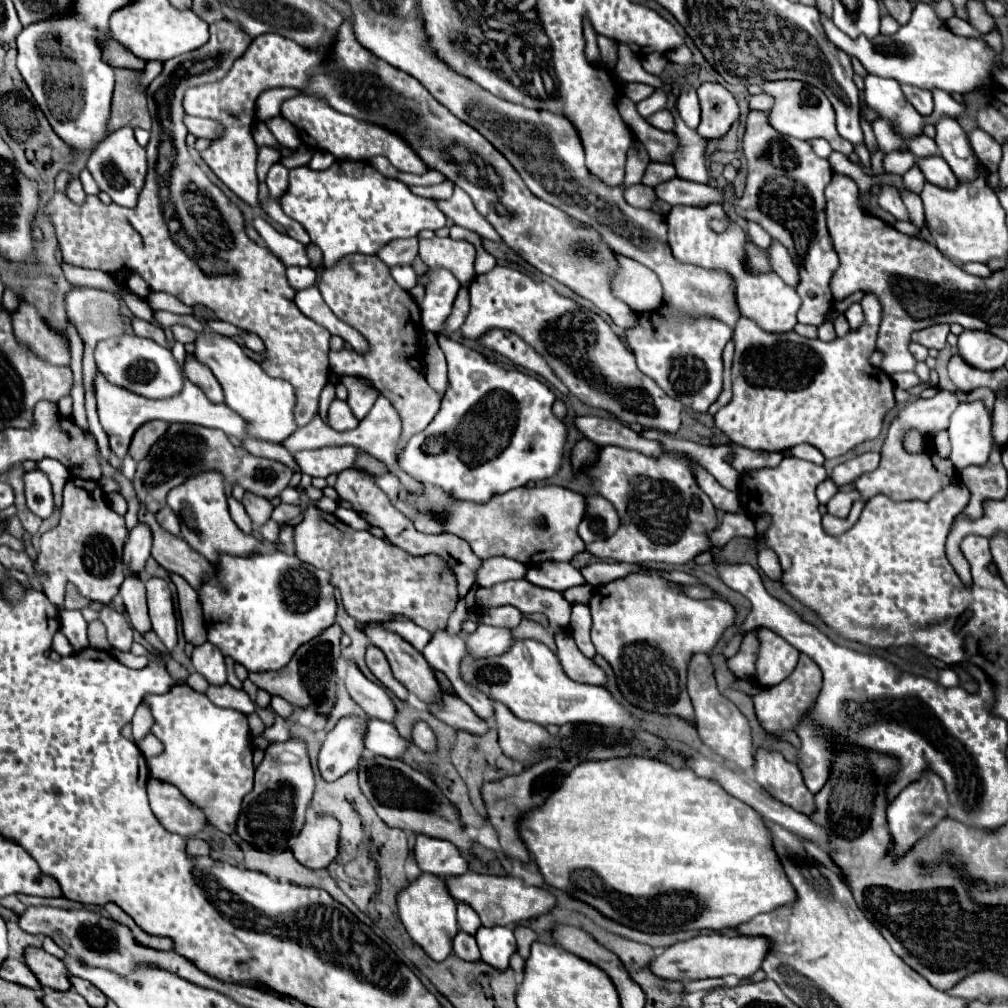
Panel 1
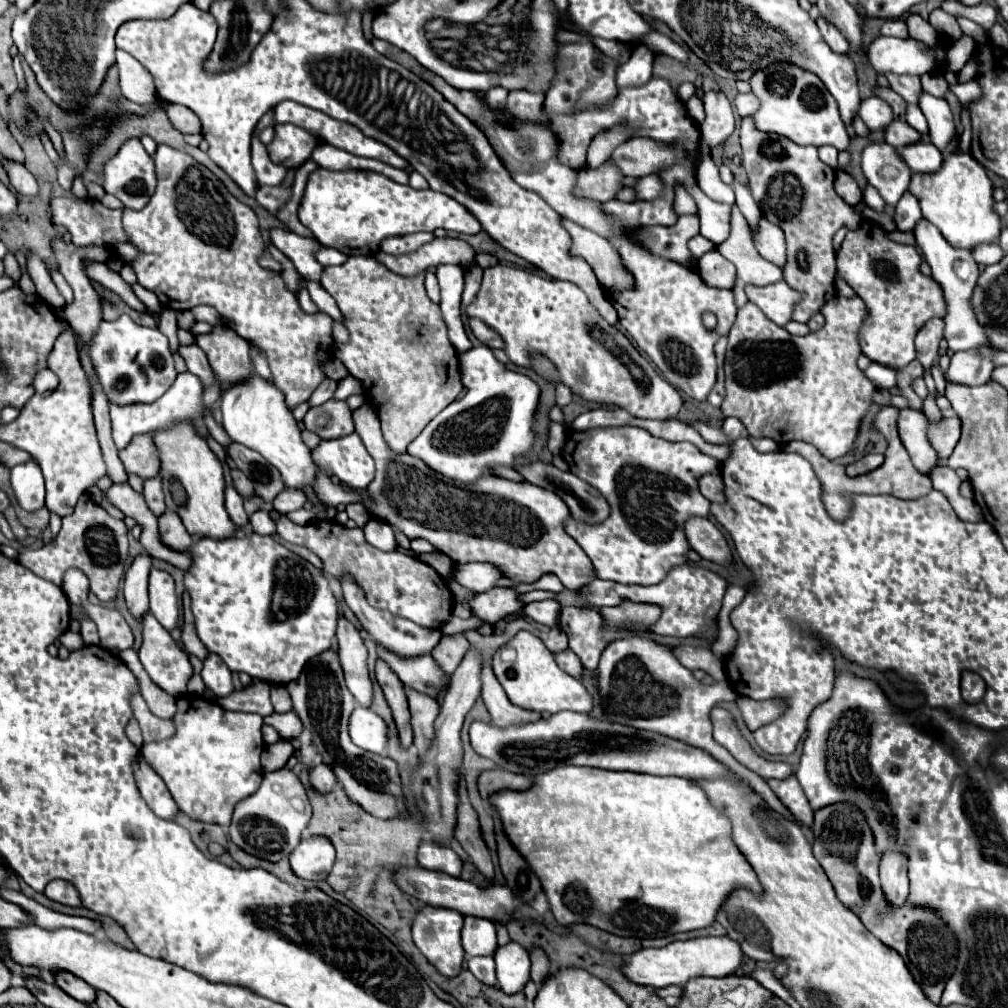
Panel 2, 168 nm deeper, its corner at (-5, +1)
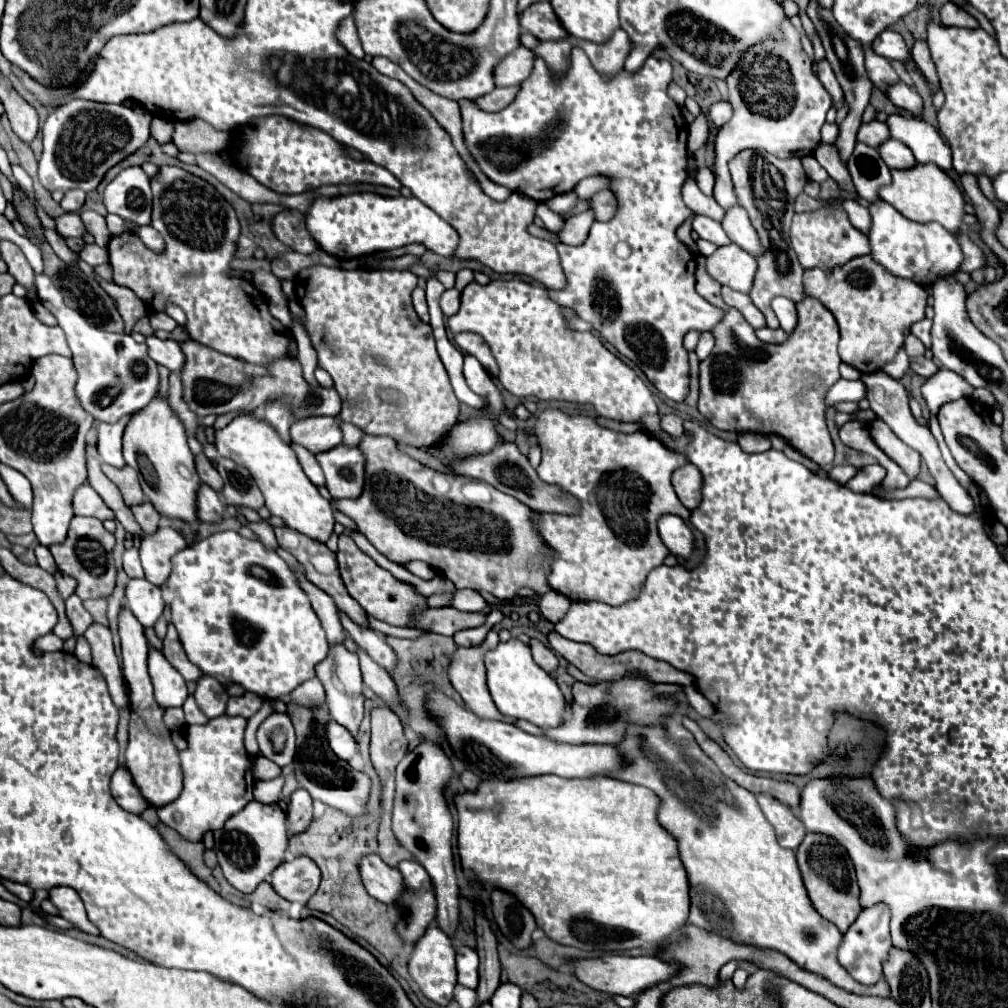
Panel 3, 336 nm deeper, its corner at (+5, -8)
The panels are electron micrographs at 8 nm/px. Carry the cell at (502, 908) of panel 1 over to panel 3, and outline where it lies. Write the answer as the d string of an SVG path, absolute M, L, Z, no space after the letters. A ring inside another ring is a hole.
M370 854L360 860L362 882L370 896L384 902L386 906L394 906L404 892L404 878L398 868L388 866L380 856Z

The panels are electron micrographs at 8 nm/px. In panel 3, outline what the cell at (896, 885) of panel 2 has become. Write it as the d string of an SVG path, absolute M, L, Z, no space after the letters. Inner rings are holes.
M874 904L872 908L864 908L856 922L844 934L844 940L838 948L840 964L862 984L874 984L882 976L882 962L890 950L890 912L886 904Z

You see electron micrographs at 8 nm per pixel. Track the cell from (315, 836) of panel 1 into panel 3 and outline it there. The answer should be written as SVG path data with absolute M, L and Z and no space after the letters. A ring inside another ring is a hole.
M298 856L290 862L282 862L268 880L282 898L306 904L318 890L320 868L316 868L316 862L308 860L308 856Z

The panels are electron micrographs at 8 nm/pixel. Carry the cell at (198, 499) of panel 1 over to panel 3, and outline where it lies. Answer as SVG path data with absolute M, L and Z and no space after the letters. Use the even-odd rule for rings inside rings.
M156 396L128 422L124 430L124 460L128 466L140 472L142 490L162 518L198 524L196 498L202 480L196 472L194 454L188 448L184 426L164 398Z

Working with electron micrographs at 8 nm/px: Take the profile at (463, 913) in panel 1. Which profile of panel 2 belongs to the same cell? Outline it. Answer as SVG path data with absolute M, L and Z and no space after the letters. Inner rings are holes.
M464 917L462 947L468 957L494 955L494 951L498 947L496 925L482 917Z

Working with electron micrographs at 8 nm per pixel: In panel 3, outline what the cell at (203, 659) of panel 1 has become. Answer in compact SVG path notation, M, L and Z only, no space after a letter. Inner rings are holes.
M202 676L196 682L196 692L194 698L200 706L200 710L208 716L208 718L216 718L222 716L226 710L226 702L228 702L228 694L222 688L220 682L212 680L212 676Z

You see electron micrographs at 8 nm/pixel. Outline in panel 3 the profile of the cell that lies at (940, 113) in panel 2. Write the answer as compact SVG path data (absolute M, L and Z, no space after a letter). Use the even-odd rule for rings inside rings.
M898 82L898 84L890 86L888 92L886 92L886 96L890 98L890 102L894 106L908 110L912 116L918 116L918 118L922 116L922 106L924 106L922 98L918 96L918 92L914 88L906 86L904 82Z

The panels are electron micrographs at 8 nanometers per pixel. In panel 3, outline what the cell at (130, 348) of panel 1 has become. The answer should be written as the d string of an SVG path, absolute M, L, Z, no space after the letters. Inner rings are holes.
M46 274L36 276L36 288L40 302L58 318L58 326L66 332L72 360L78 372L76 396L84 410L102 422L116 422L126 414L138 412L148 406L158 394L158 364L148 356L148 346L138 344L130 334L114 334L100 330L84 320L80 312L68 308L60 296L60 290Z

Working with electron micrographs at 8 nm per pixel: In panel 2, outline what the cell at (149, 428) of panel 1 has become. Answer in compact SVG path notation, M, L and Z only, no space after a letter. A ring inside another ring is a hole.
M138 435L132 443L118 453L126 473L134 473L140 479L152 479L158 475L158 453L154 451L152 435Z

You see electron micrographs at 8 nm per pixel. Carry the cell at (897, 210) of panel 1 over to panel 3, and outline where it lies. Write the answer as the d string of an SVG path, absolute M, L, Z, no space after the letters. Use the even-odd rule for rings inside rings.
M856 142L856 148L848 160L848 170L852 174L852 182L856 186L858 196L862 196L868 202L876 198L880 200L880 188L892 182L890 168L880 158L880 152L862 142Z

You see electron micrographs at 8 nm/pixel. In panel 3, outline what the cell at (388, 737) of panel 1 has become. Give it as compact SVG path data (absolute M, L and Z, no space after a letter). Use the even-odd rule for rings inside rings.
M334 720L328 724L328 742L330 742L330 748L334 750L334 754L342 760L352 760L358 752L360 752L360 744L358 740L348 734L348 730L340 724L336 724Z

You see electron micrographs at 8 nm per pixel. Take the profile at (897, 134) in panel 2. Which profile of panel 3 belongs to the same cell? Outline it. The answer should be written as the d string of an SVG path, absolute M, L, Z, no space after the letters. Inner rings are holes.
M870 122L870 124L862 124L858 130L858 142L864 142L872 148L878 148L882 142L886 142L890 138L890 130L884 122Z

